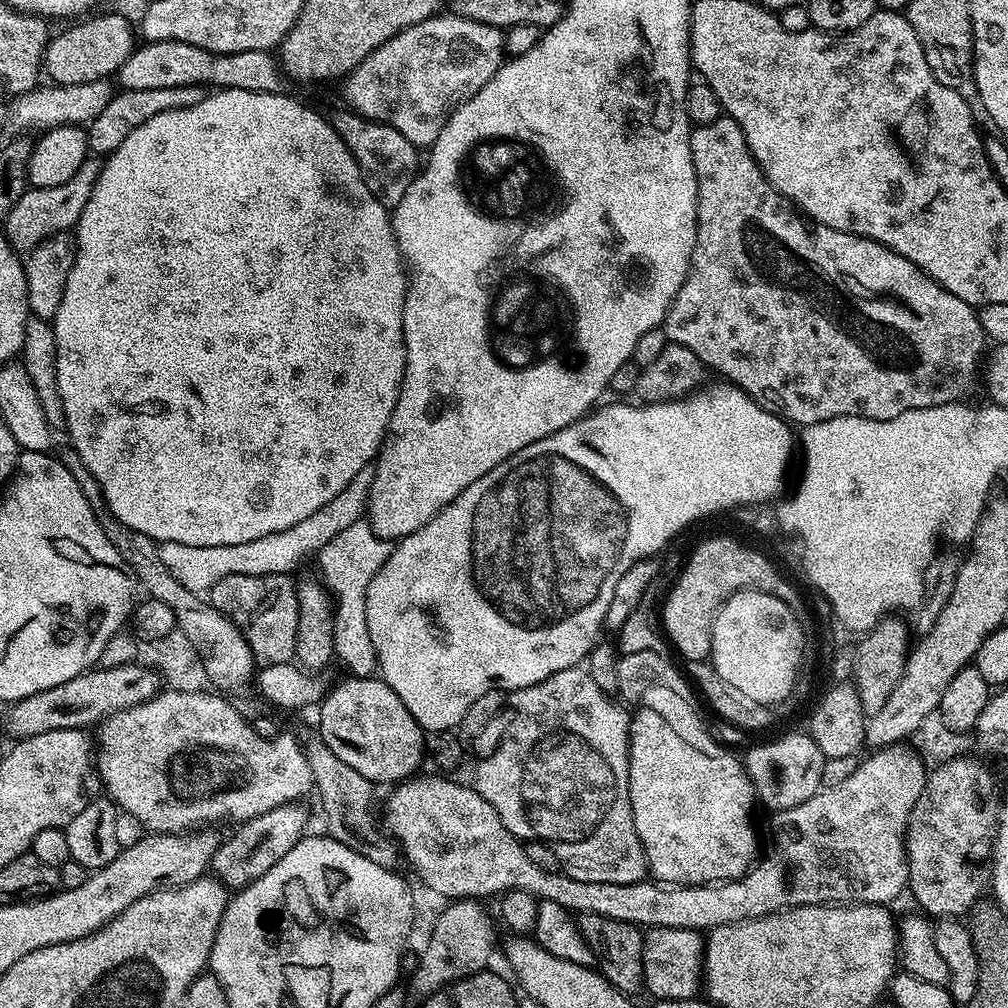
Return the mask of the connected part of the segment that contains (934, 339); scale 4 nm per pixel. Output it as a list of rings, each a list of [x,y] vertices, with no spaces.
[[[722,114],[714,122],[692,128],[690,154],[696,175],[696,241],[686,278],[664,316],[662,327],[671,343],[686,346],[686,350],[698,354],[705,369],[712,371],[713,368],[720,375],[717,377],[744,389],[744,393],[758,402],[758,406],[792,426],[807,426],[843,416],[889,420],[910,410],[941,408],[944,404],[954,404],[963,401],[963,396],[971,394],[972,383],[976,380],[976,367],[979,364],[981,367],[982,357],[985,355],[984,344],[986,345],[980,318],[973,305],[950,294],[950,290],[934,282],[921,268],[914,266],[914,262],[902,258],[902,254],[873,240],[809,220],[797,211],[792,201],[777,192],[764,176],[764,171],[750,154],[750,146],[746,146],[746,134],[742,134],[742,126],[738,126],[738,122],[734,122],[727,114]]]

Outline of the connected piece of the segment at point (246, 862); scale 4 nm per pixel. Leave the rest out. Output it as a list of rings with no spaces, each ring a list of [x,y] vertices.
[[[301,803],[283,804],[244,821],[228,840],[221,843],[215,852],[210,868],[213,875],[225,887],[232,890],[244,888],[250,882],[266,874],[283,855],[288,854],[306,834],[308,814]]]

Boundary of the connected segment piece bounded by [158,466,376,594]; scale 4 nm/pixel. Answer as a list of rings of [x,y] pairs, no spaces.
[[[369,466],[358,470],[354,479],[346,485],[346,490],[338,498],[330,498],[324,506],[314,510],[310,518],[302,518],[278,534],[266,534],[266,538],[254,538],[254,542],[241,542],[238,546],[182,546],[182,542],[166,542],[159,545],[162,566],[182,582],[191,592],[207,593],[215,584],[222,582],[230,574],[290,574],[307,556],[315,557],[337,534],[342,534],[346,526],[354,526],[365,515],[368,488],[376,473],[375,467]]]

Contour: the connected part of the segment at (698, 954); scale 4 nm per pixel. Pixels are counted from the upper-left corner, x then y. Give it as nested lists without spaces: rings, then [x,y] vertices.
[[[689,928],[647,929],[642,950],[642,970],[646,992],[656,1000],[693,999],[702,988],[704,942],[705,937],[701,933]]]

